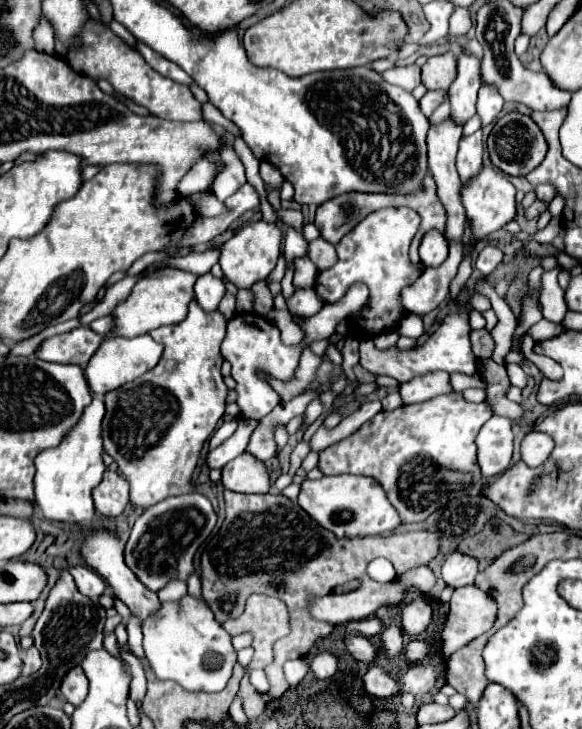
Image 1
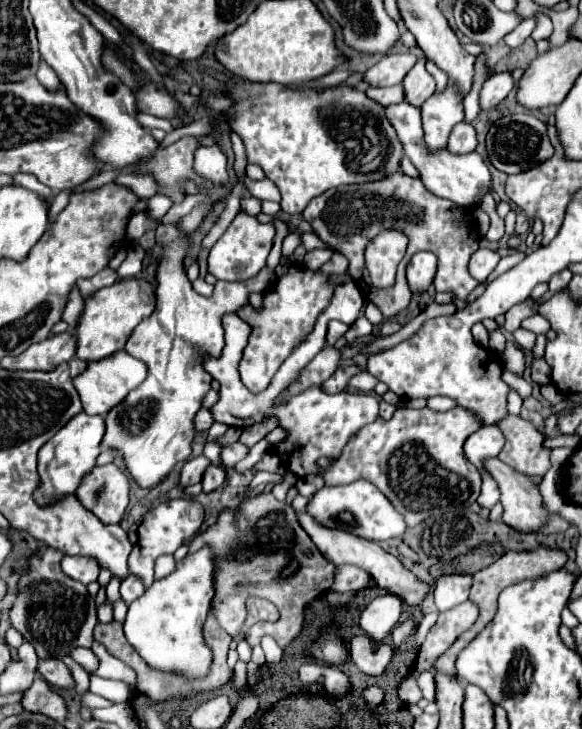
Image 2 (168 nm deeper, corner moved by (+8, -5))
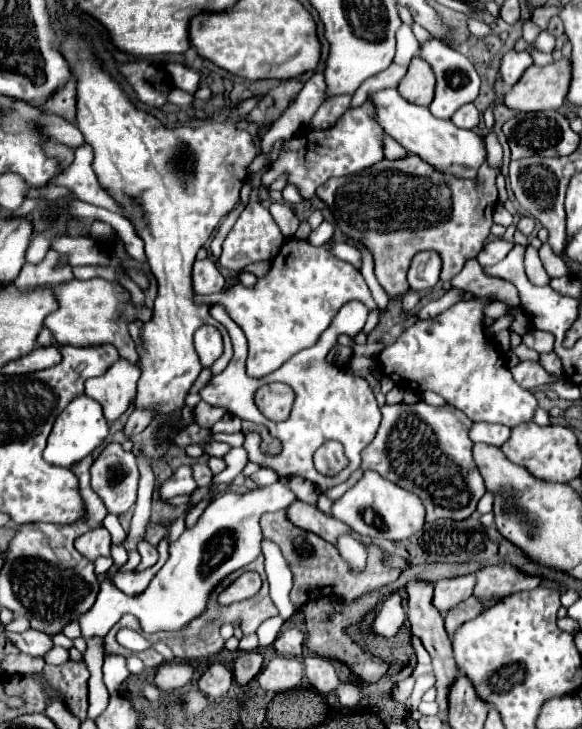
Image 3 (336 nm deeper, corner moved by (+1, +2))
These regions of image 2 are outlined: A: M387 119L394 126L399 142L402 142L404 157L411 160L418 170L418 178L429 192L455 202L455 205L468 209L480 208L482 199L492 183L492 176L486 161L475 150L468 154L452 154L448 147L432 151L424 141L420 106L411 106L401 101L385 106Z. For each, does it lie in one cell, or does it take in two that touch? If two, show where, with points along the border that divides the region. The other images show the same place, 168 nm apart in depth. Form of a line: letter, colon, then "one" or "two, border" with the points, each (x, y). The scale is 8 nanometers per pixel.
A: one

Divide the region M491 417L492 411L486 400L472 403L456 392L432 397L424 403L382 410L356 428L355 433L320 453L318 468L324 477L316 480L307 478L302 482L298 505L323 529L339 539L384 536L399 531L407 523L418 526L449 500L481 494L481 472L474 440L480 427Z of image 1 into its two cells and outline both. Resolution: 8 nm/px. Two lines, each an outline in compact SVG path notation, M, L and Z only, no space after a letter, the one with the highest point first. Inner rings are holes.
M456 392L449 393L448 395L439 395L436 397L432 397L431 399L428 399L428 401L425 401L424 403L404 404L395 410L382 410L379 413L377 413L377 415L375 415L375 417L372 417L372 419L366 421L365 423L363 423L363 425L356 428L355 433L351 433L351 435L345 437L343 440L335 443L334 445L331 445L331 447L327 447L326 449L324 449L324 451L320 453L318 468L319 468L319 470L321 470L321 472L324 475L328 475L328 476L342 475L342 474L352 474L352 475L360 474L360 476L372 477L372 479L375 479L375 481L380 483L381 487L383 487L383 489L387 495L387 500L391 503L391 505L393 505L393 507L395 507L395 509L397 510L397 513L399 514L401 524L403 526L406 526L407 523L415 523L415 525L411 525L411 526L418 526L420 524L420 522L426 521L428 519L428 517L433 512L435 512L435 510L440 509L441 507L445 506L445 504L447 504L447 502L449 502L449 500L458 498L459 496L479 496L479 494L481 494L481 472L480 472L480 467L479 467L478 460L477 460L476 445L474 443L474 440L476 439L476 435L479 433L480 427L482 427L486 423L486 421L490 420L491 417L492 417L492 411L491 411L490 405L487 404L486 400L483 400L481 403L472 403L470 401L466 401L464 399L463 395L460 395L459 393L456 393Z
M360 474L324 475L316 480L307 478L300 485L297 502L309 517L339 539L384 536L403 527L397 510L387 500L380 483Z

